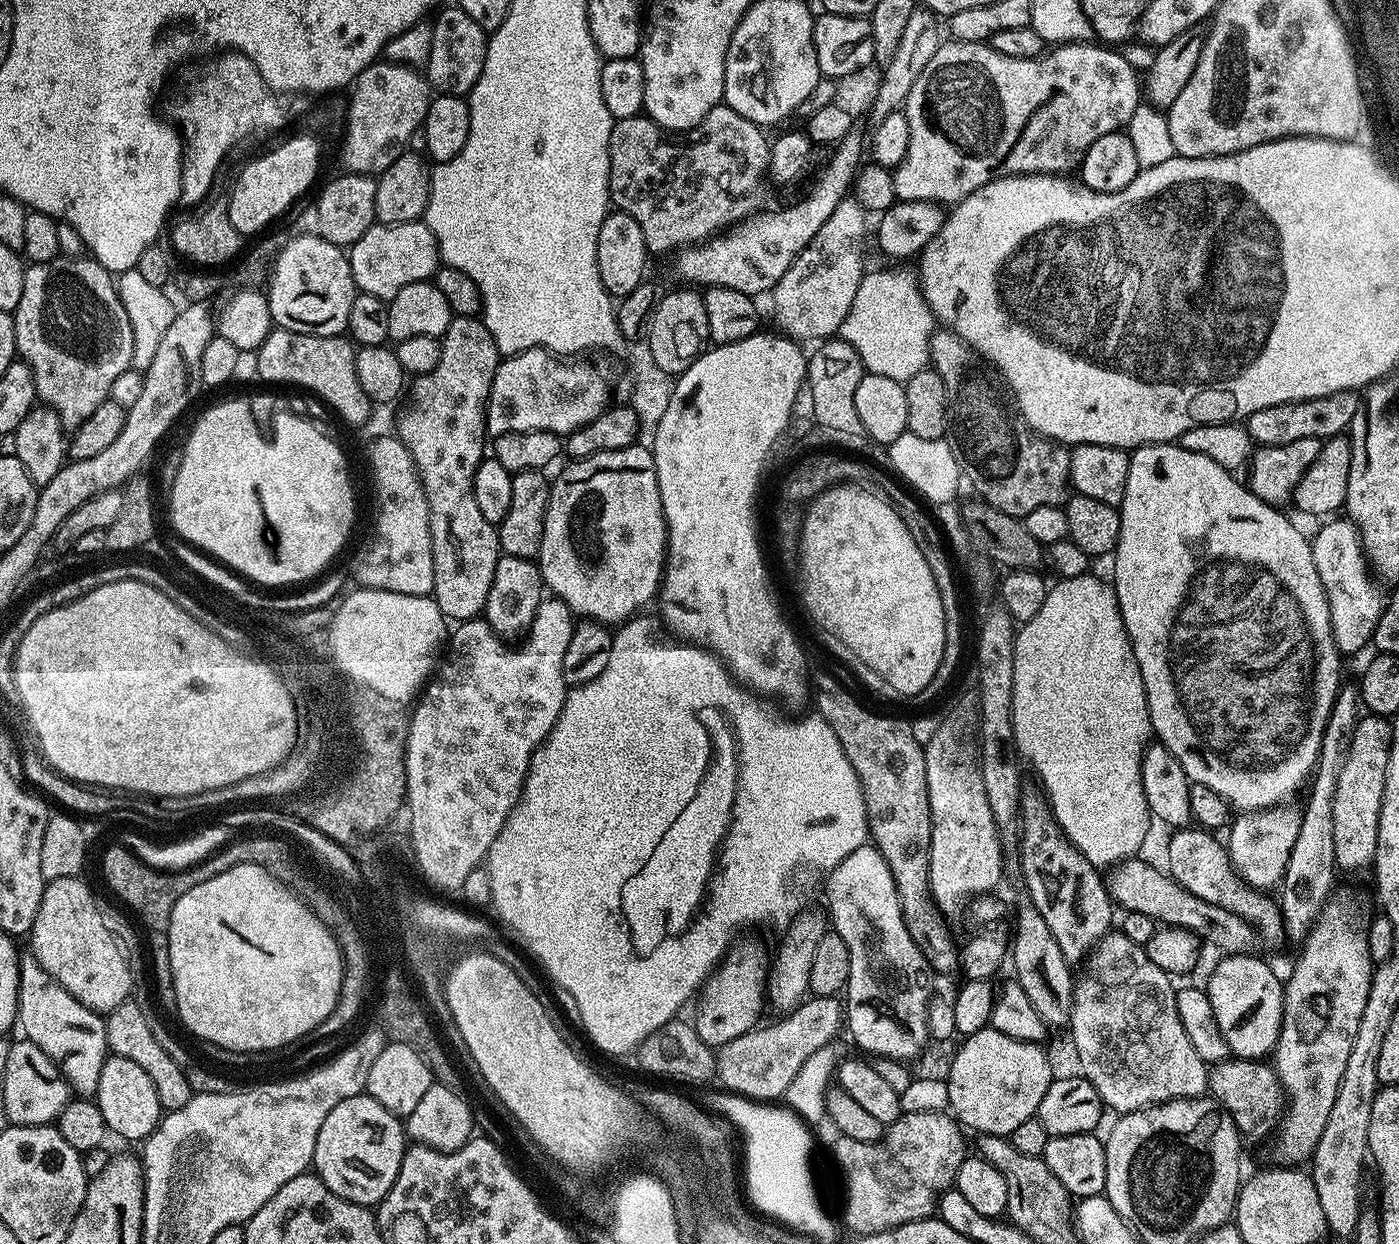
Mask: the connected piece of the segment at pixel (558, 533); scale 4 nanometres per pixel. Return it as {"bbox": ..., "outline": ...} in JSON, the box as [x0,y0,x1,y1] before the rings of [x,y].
{"bbox":[538,446,668,626],"outline":[[[633,446],[622,450],[610,450],[602,454],[594,454],[585,460],[569,463],[569,468],[557,480],[553,479],[548,494],[548,509],[546,522],[542,534],[542,546],[538,563],[540,576],[544,580],[544,587],[555,599],[560,600],[572,611],[573,617],[583,618],[588,622],[595,622],[603,626],[619,626],[625,620],[631,620],[648,603],[657,599],[660,585],[664,579],[664,566],[666,563],[666,549],[668,547],[668,523],[664,517],[662,498],[658,490],[658,474],[654,466],[654,458],[647,447]]]}

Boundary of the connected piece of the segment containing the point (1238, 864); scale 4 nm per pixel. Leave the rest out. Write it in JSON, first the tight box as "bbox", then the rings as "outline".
{"bbox":[1226,806,1300,890],"outline":[[[1277,806],[1237,815],[1236,825],[1234,820],[1231,827],[1227,829],[1227,832],[1229,831],[1228,840],[1226,839],[1228,857],[1232,860],[1235,871],[1249,888],[1272,890],[1284,878],[1286,862],[1290,862],[1290,850],[1294,850],[1294,842],[1298,838],[1300,829],[1300,812],[1288,807],[1290,806]]]}

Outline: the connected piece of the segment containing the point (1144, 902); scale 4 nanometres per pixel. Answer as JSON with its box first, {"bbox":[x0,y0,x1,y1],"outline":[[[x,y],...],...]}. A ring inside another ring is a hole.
{"bbox":[1106,859,1258,956],"outline":[[[1140,859],[1121,860],[1109,871],[1112,873],[1107,873],[1106,876],[1108,895],[1119,907],[1121,904],[1124,912],[1146,914],[1161,925],[1188,929],[1205,945],[1213,944],[1214,947],[1221,948],[1221,953],[1229,956],[1247,956],[1255,949],[1252,947],[1256,940],[1258,941],[1258,932],[1248,921],[1238,914],[1190,894],[1181,884],[1176,883],[1167,871],[1159,872],[1154,865]]]}

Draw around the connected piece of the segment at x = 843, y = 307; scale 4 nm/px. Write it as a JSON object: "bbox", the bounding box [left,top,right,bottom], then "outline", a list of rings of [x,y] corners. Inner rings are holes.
{"bbox":[770,198,867,342],"outline":[[[846,198],[834,208],[822,229],[794,258],[790,270],[782,274],[770,293],[776,307],[776,320],[797,342],[820,342],[833,337],[845,321],[858,292],[864,265],[864,238],[867,213],[854,198]]]}

